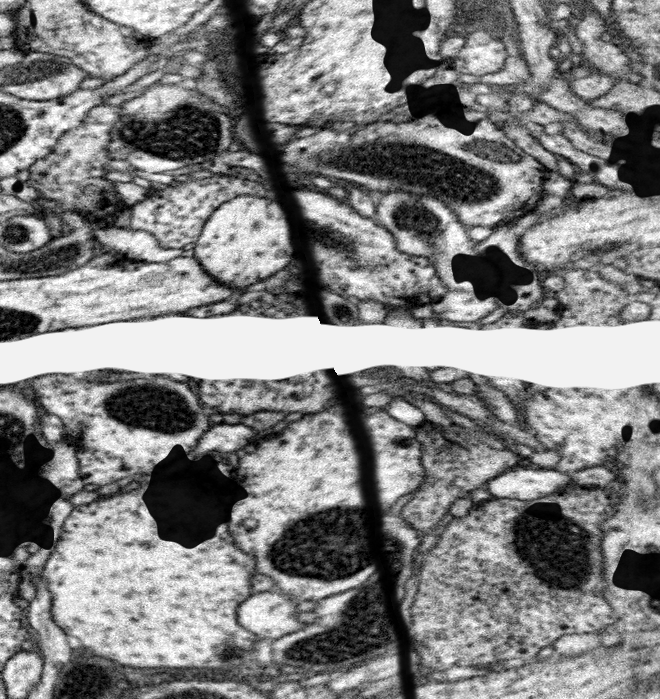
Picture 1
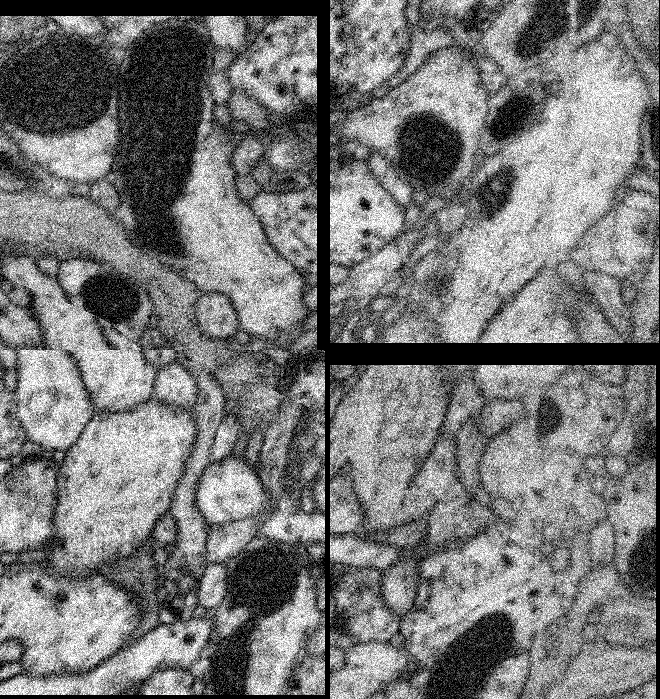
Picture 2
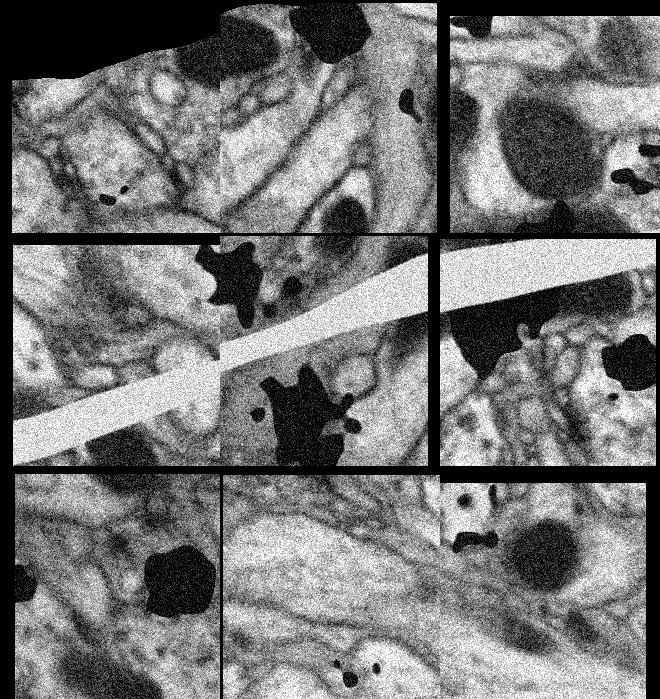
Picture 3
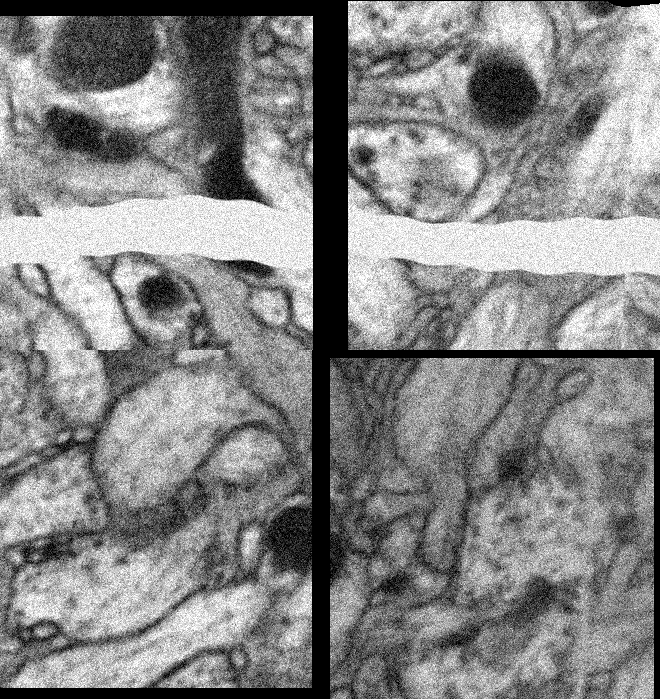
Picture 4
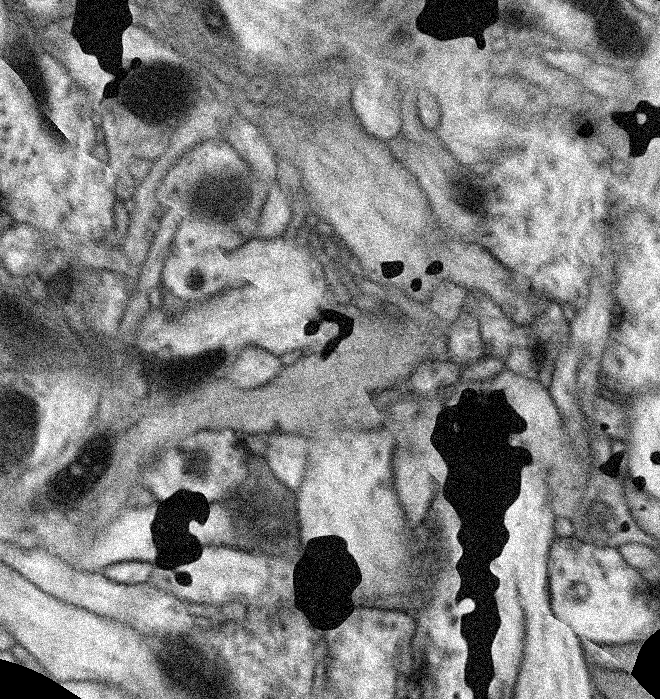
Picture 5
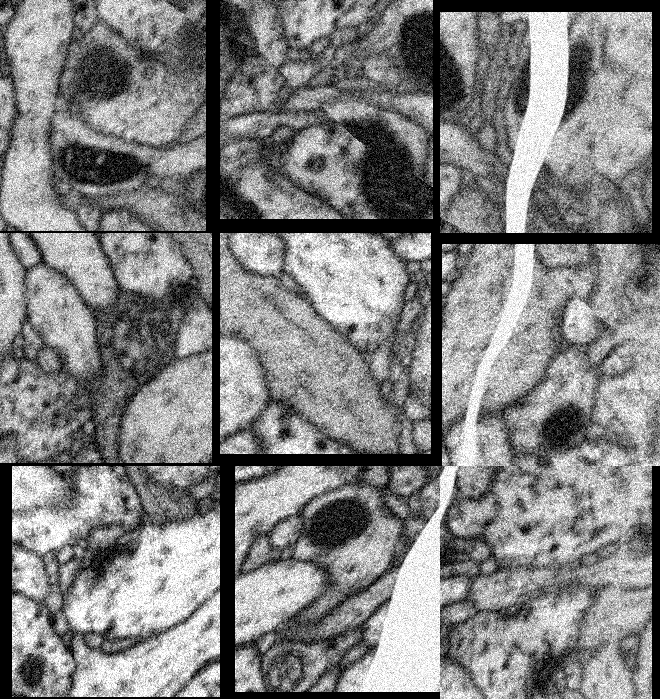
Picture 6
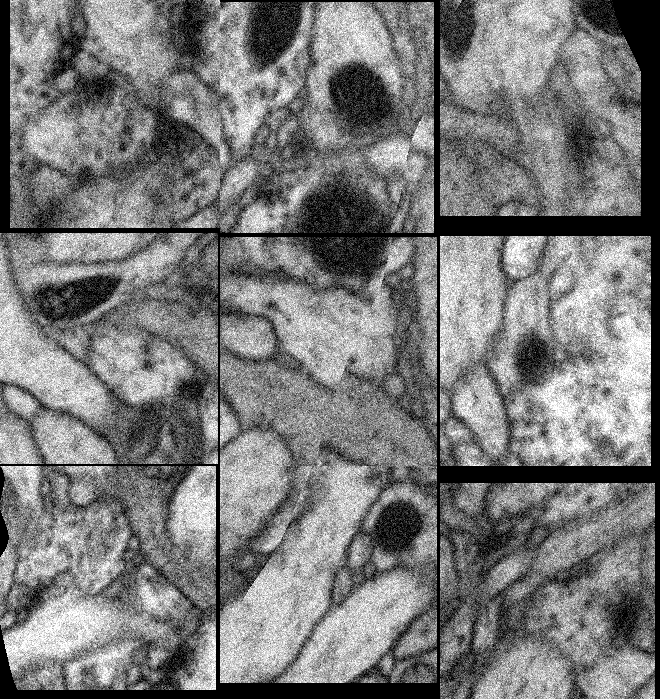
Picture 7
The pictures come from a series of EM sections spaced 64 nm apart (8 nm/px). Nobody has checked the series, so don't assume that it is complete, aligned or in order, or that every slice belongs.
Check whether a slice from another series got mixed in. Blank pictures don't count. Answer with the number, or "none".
1

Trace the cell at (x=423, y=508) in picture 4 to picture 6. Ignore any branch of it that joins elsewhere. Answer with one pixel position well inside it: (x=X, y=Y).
(x=406, y=479)

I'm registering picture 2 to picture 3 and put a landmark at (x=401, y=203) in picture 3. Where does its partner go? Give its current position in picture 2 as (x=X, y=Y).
(x=104, y=234)

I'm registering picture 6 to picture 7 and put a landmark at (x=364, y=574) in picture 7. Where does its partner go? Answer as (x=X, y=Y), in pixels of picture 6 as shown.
(x=283, y=552)

